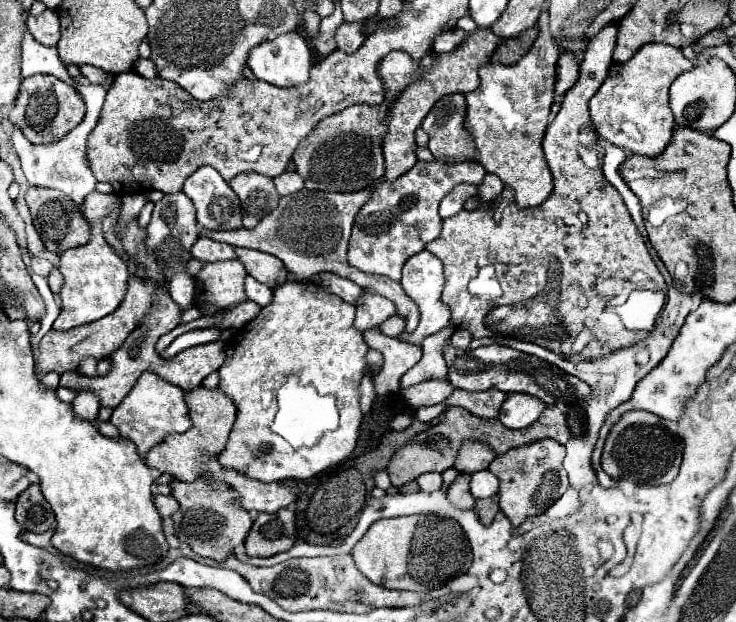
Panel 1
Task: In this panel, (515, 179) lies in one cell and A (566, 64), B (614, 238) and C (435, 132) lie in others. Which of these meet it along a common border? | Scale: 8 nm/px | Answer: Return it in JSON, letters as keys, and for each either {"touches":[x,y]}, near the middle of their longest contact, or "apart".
{"A":{"touches":[555,76]},"B":{"touches":[551,176]},"C":{"touches":[466,128]}}

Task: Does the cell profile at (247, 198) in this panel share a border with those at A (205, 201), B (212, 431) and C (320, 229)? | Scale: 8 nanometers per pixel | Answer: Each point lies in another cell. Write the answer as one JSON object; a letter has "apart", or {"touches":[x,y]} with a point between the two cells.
{"A":{"touches":[238,201]},"B":"apart","C":{"touches":[264,216]}}

